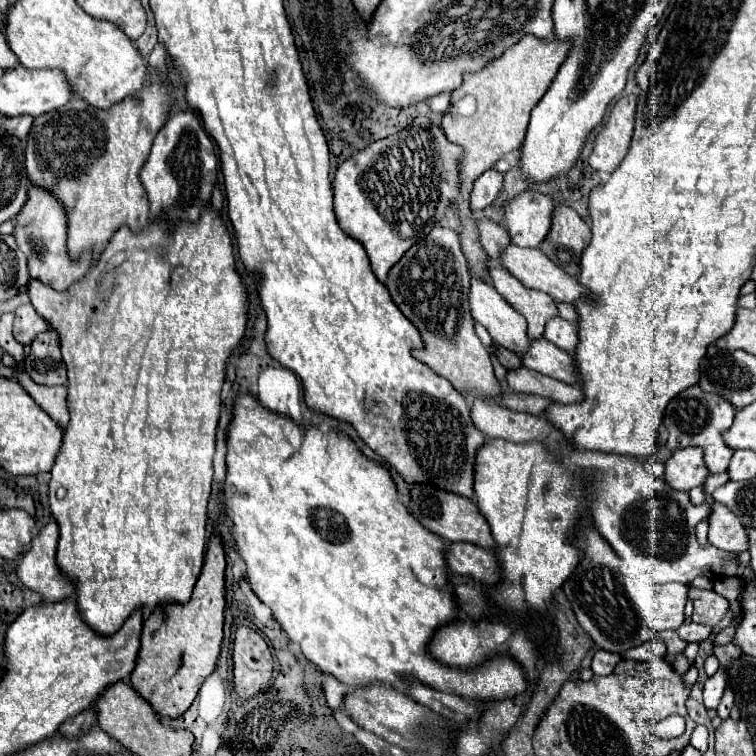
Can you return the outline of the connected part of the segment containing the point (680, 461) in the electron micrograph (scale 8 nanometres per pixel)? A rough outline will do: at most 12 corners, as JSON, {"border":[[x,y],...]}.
{"border":[[678,449],[666,461],[666,483],[680,491],[704,485],[702,449]]}

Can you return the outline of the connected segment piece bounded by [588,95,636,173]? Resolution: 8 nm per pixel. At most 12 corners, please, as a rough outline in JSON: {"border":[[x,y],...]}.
{"border":[[636,95],[614,103],[588,159],[612,173],[626,157]]}

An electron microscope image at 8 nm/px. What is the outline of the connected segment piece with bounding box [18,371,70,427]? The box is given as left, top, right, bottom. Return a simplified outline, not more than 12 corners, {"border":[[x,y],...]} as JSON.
{"border":[[24,371],[18,381],[62,427],[70,415],[66,387],[44,387]]}

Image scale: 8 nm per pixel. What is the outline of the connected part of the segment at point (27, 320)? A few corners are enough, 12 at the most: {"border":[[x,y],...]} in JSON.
{"border":[[32,303],[14,311],[14,337],[30,345],[48,331]]}

